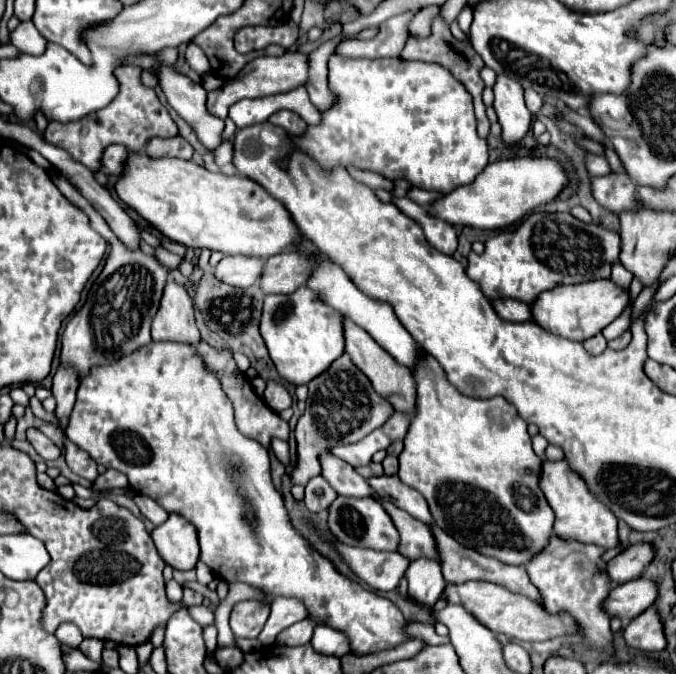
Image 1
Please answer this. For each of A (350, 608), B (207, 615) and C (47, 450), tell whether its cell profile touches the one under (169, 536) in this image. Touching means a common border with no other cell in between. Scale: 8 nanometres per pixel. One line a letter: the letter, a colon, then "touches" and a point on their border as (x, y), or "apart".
A: touches (194, 528)
B: apart
C: apart

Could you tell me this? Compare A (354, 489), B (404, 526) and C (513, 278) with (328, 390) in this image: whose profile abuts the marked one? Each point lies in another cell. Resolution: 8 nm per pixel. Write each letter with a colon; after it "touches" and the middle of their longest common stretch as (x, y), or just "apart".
A: touches (319, 460)
B: apart
C: apart

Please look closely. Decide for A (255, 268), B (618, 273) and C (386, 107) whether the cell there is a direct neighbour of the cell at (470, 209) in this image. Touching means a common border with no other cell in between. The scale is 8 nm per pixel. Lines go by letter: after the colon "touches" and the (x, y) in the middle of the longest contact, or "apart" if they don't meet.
A: apart
B: apart
C: touches (469, 182)

